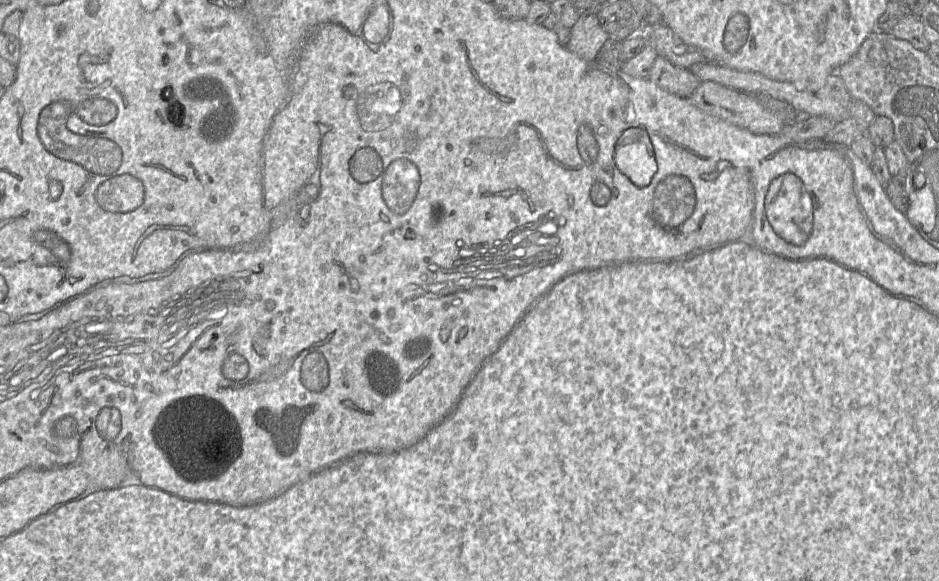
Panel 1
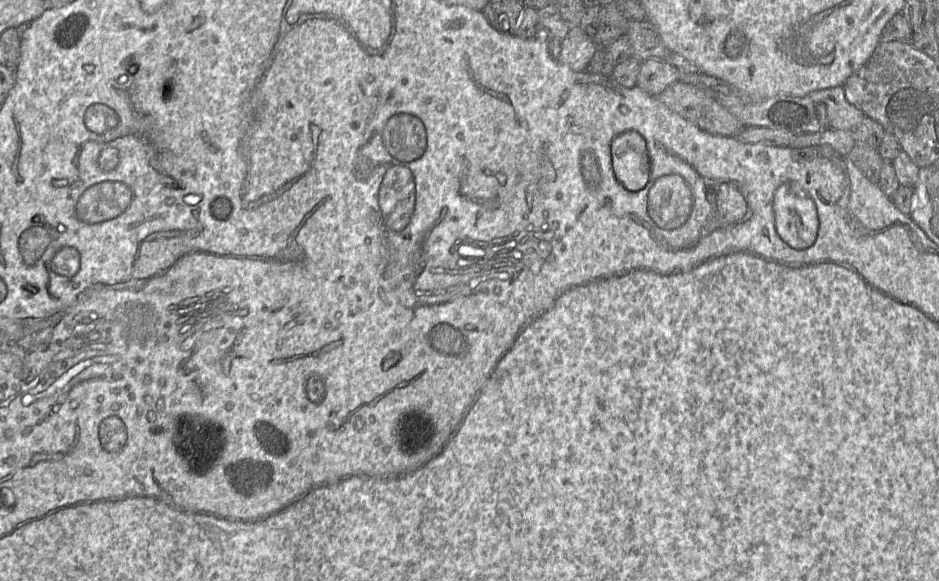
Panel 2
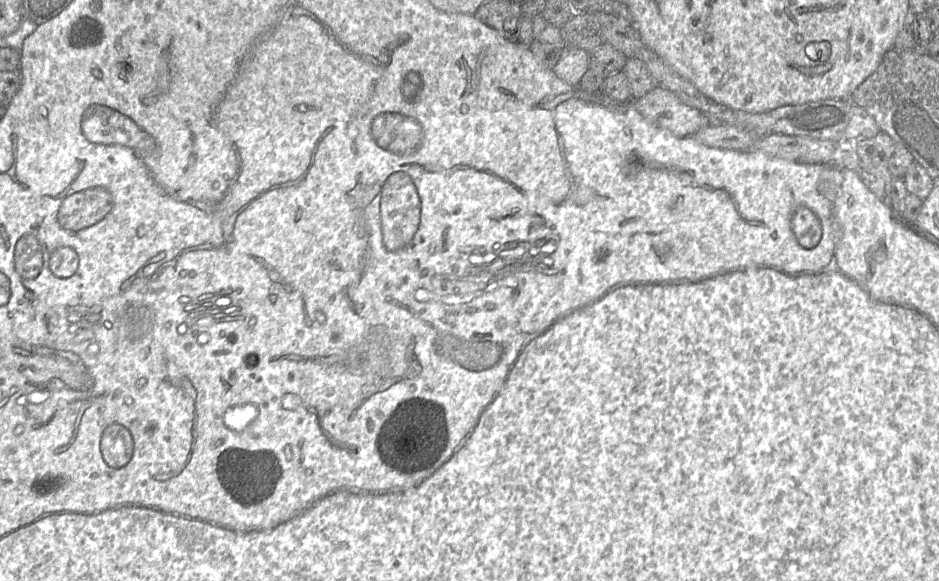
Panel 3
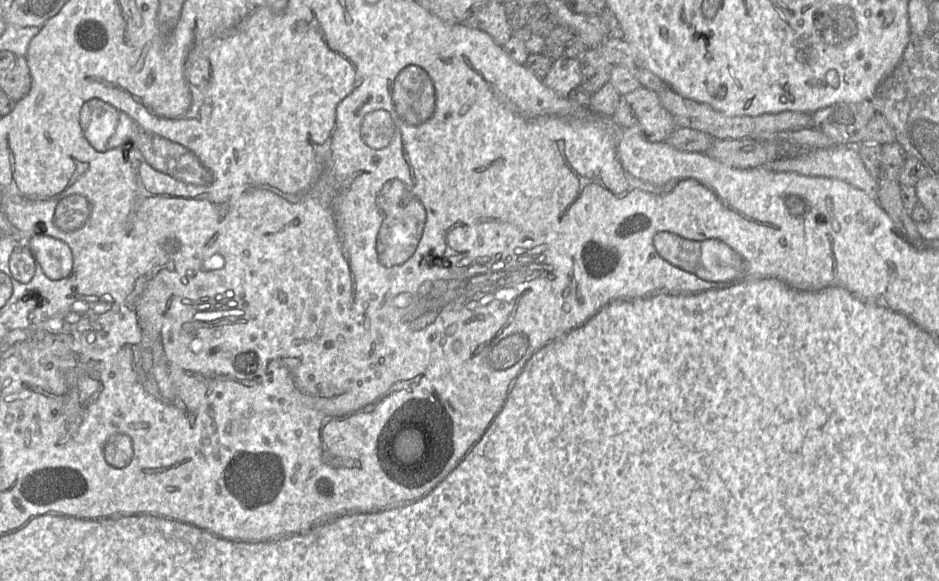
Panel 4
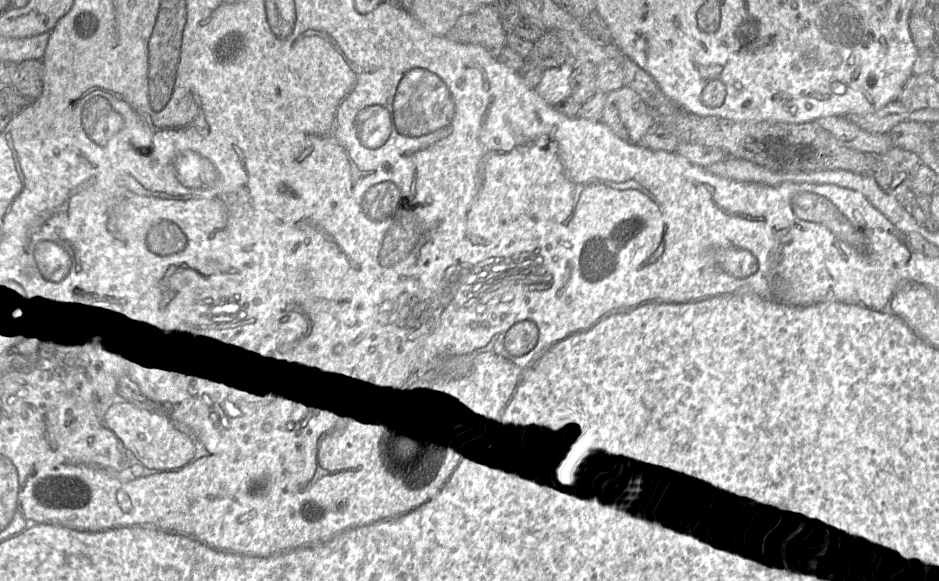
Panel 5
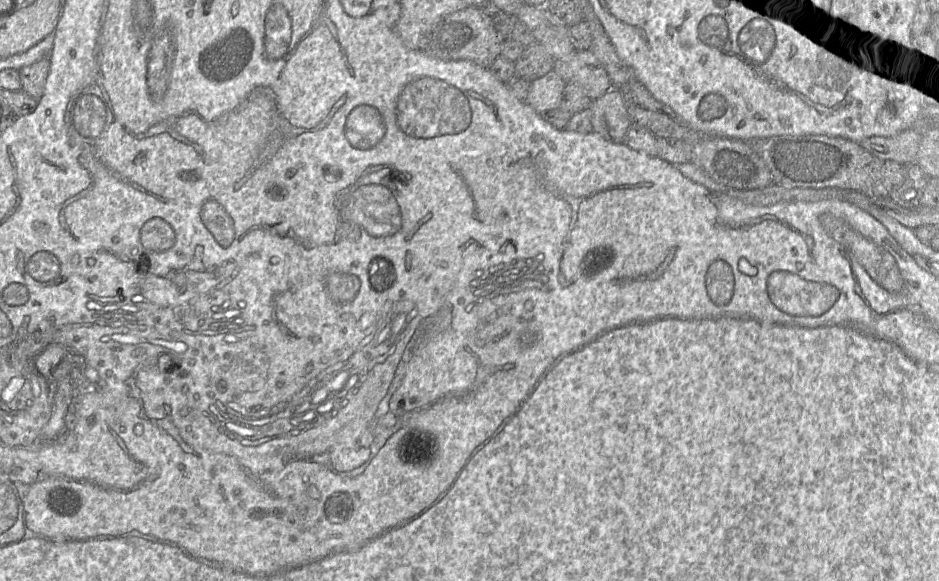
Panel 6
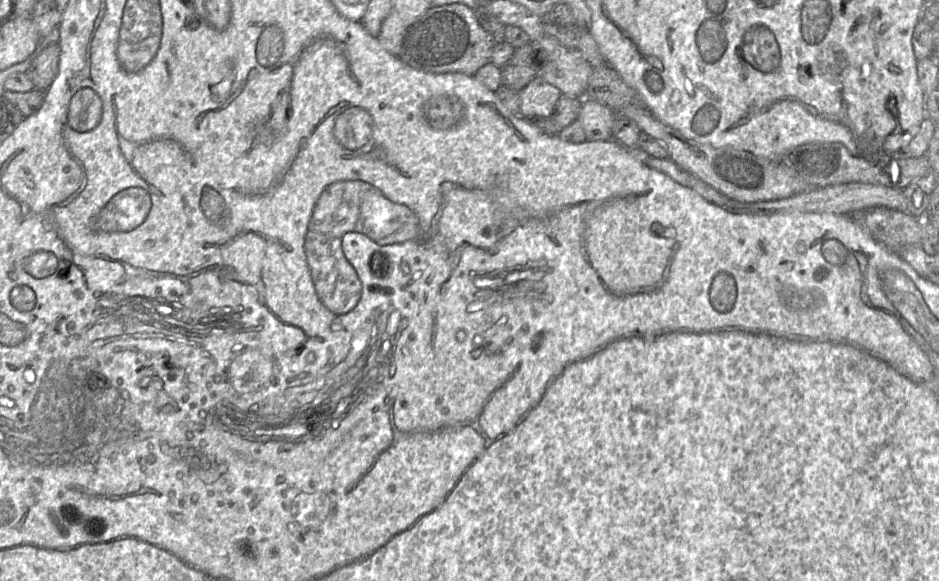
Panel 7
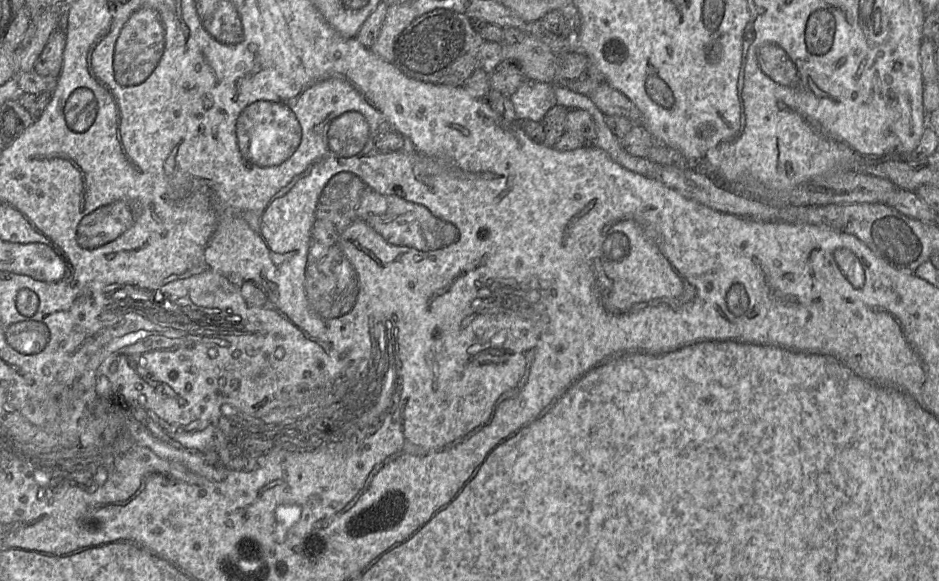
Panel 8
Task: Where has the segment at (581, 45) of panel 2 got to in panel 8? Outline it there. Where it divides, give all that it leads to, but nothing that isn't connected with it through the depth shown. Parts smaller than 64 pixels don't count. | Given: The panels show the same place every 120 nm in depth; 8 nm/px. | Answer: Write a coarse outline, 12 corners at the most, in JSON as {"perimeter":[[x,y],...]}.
{"perimeter":[[526,79],[510,96],[516,119],[541,121],[554,85]]}

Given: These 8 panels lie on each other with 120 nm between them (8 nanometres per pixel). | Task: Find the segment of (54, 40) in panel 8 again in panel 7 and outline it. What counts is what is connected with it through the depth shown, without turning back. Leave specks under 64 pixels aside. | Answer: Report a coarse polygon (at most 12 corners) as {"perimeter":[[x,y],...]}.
{"perimeter":[[58,43],[45,48],[26,71],[35,89],[45,92],[59,65]]}

